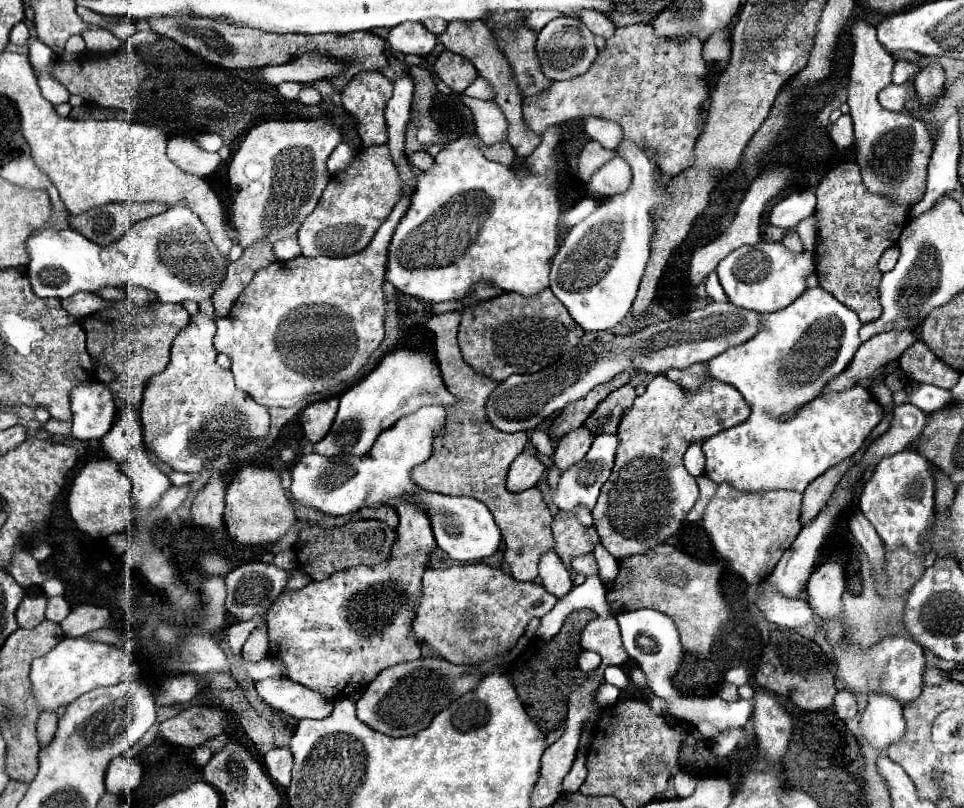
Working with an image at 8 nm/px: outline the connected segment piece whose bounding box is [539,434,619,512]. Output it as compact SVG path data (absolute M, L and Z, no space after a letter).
M601 434L595 438L593 442L593 448L591 452L581 460L577 462L575 466L571 466L569 470L565 470L557 482L555 488L551 488L545 480L539 484L539 490L543 492L543 498L545 502L553 502L559 510L565 510L565 512L573 512L575 508L579 506L585 506L589 510L593 510L595 502L597 502L597 496L601 492L601 486L609 480L611 476L611 470L613 470L613 464L615 464L615 452L617 452L617 434Z

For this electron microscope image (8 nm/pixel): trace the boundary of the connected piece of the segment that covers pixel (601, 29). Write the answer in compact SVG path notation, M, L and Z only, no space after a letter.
M579 10L573 16L579 18L593 34L603 36L605 40L615 32L615 24L607 18L607 14L599 12L599 10Z

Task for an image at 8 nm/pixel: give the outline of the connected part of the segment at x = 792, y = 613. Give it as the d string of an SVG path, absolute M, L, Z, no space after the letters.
M765 592L765 600L757 598L757 606L763 616L783 628L799 628L815 620L815 612L807 600L785 600L785 596L777 596L775 592Z

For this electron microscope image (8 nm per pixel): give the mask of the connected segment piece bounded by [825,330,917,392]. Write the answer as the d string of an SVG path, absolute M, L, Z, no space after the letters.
M889 330L869 338L859 346L853 364L849 364L849 368L841 376L837 376L837 380L833 380L833 384L829 384L825 392L843 392L853 384L869 380L875 374L875 370L887 366L893 360L899 360L903 350L907 350L913 342L917 342L913 330Z

